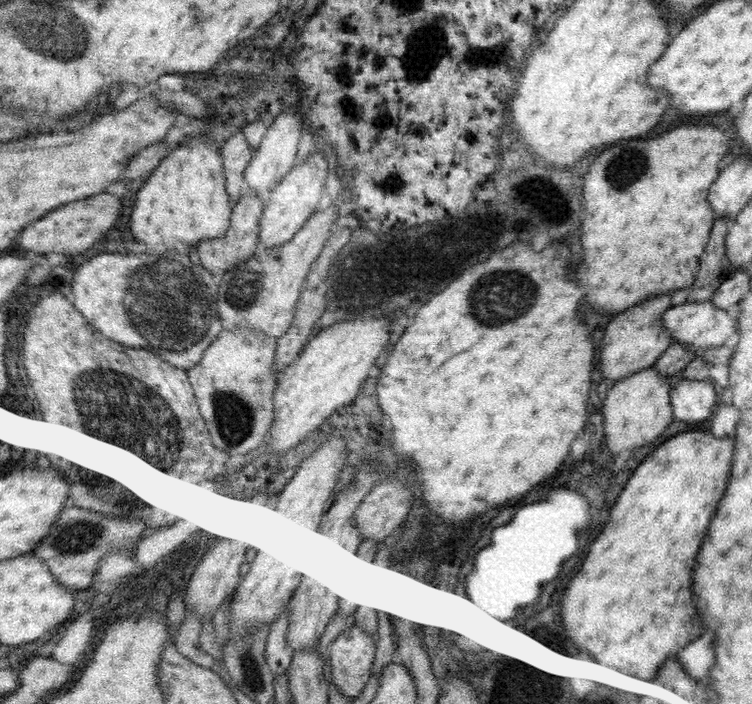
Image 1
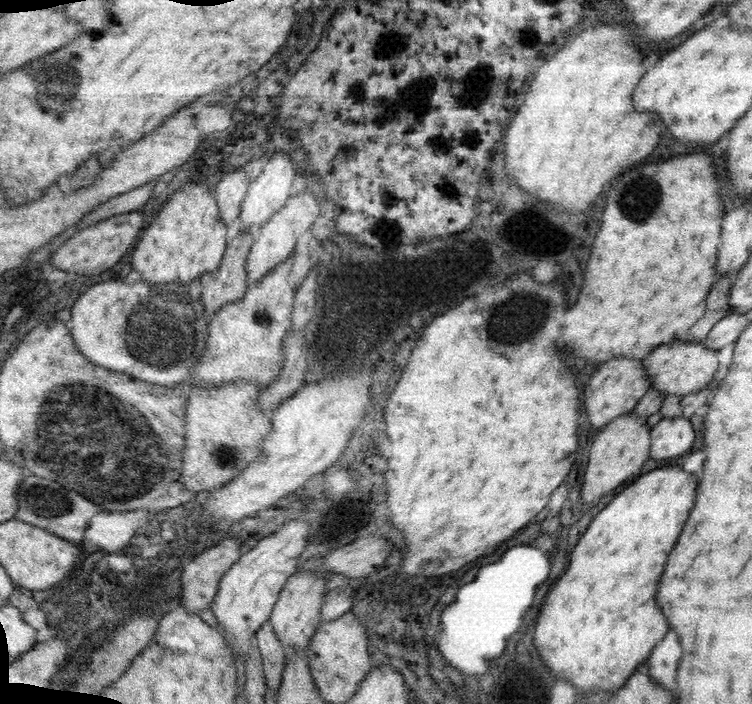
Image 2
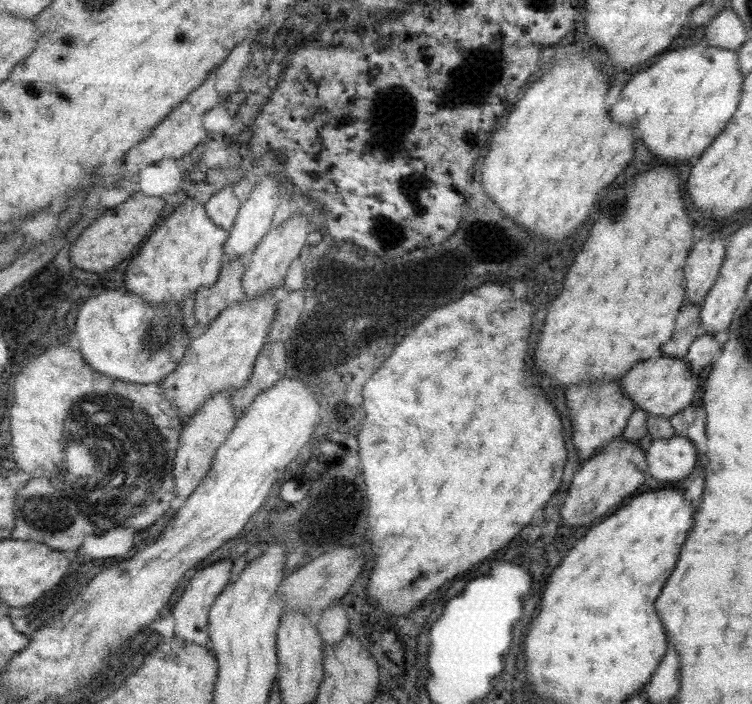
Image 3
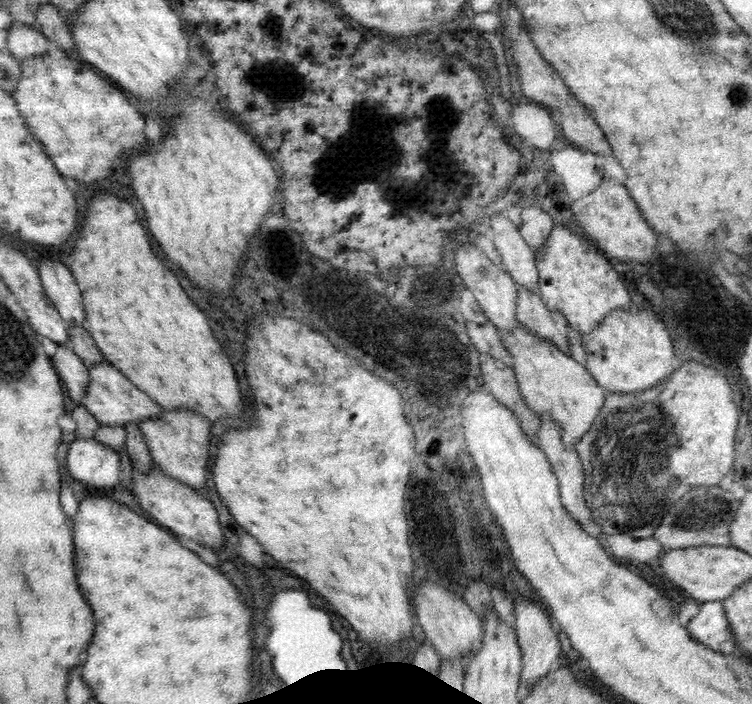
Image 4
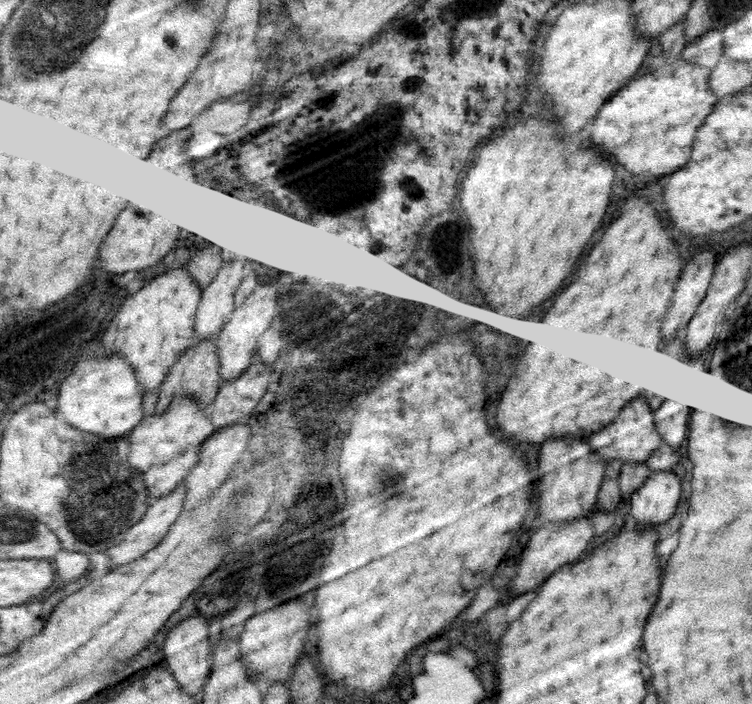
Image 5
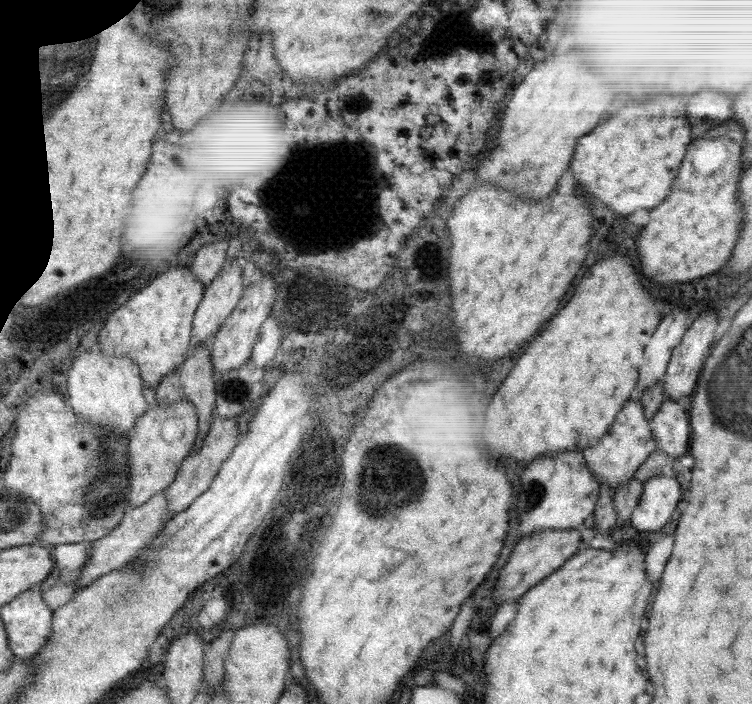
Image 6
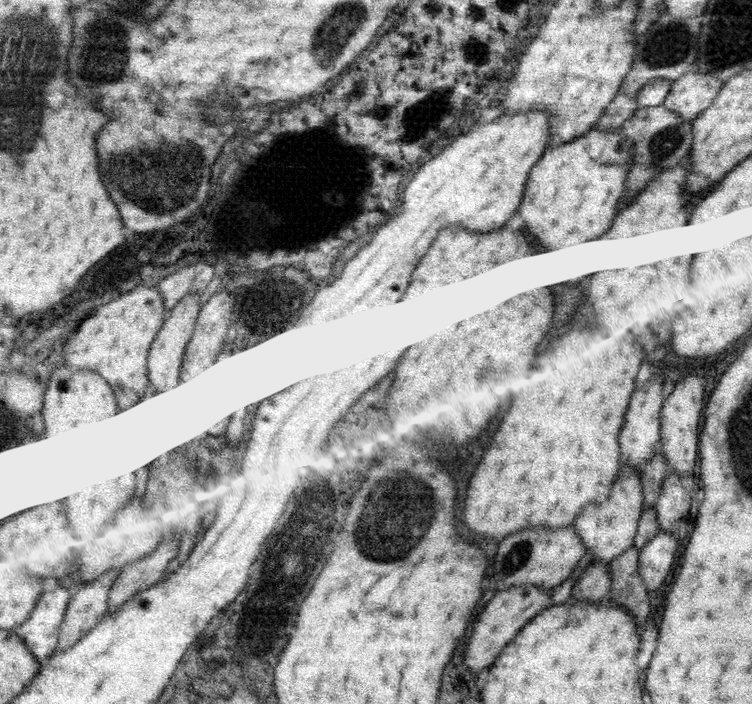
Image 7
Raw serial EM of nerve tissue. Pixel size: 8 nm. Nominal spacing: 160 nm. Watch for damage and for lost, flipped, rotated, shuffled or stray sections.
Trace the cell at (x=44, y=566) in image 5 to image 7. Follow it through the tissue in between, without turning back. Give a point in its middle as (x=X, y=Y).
(x=4, y=601)

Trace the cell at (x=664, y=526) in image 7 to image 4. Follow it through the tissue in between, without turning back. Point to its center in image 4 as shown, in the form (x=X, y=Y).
(x=74, y=371)

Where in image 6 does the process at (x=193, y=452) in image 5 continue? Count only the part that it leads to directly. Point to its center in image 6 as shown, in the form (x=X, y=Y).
(x=165, y=436)

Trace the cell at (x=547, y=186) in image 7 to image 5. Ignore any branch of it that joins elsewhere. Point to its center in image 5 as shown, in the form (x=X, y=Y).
(x=647, y=128)

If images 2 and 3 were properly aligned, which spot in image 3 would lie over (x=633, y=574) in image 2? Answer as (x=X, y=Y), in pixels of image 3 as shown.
(x=642, y=577)

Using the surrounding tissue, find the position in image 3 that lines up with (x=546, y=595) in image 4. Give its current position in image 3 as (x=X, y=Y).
(x=184, y=583)

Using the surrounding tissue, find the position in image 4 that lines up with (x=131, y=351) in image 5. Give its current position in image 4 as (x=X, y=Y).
(x=608, y=325)

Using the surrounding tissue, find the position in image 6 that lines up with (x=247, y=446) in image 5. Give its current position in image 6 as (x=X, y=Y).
(x=255, y=426)

